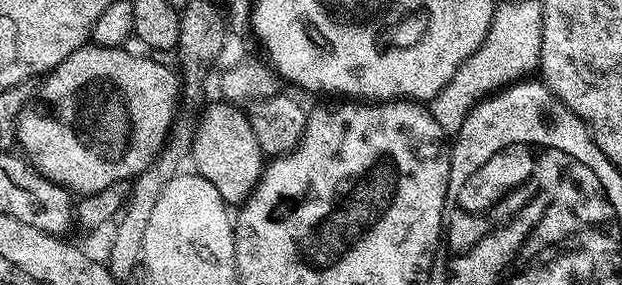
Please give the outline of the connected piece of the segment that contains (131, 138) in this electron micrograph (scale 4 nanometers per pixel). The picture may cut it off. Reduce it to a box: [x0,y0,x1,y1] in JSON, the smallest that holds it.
[17,44,181,196]

